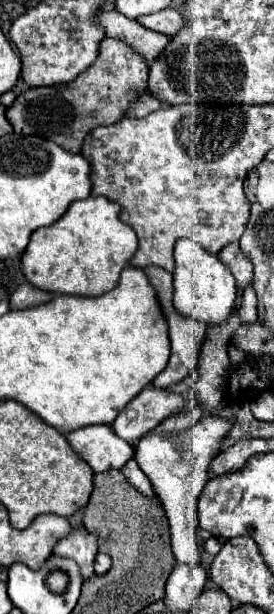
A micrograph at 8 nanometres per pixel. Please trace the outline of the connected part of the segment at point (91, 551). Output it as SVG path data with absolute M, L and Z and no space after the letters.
M72 528L72 532L66 538L58 540L58 544L54 546L54 554L76 560L82 576L90 578L94 574L92 566L98 554L98 538L86 528Z

